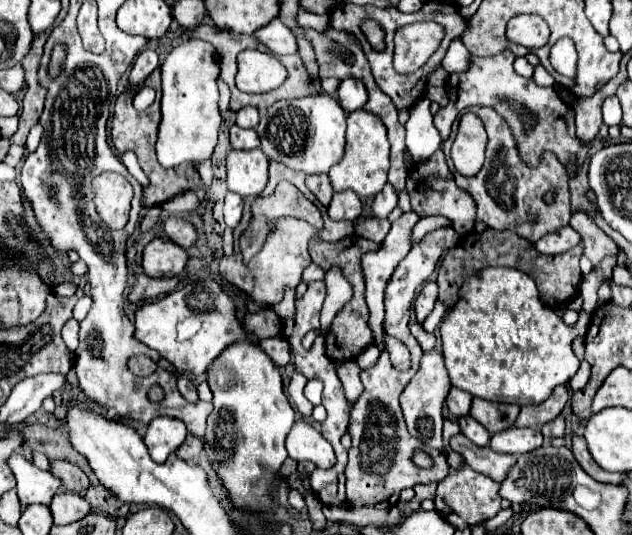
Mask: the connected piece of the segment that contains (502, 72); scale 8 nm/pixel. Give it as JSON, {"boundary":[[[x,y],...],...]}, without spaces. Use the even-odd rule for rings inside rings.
{"boundary":[[[507,49],[503,53],[491,55],[491,57],[469,57],[469,67],[461,73],[451,73],[447,83],[445,83],[445,91],[449,95],[449,103],[445,107],[441,107],[435,113],[435,127],[439,129],[441,137],[447,139],[451,125],[455,121],[455,115],[461,113],[465,107],[471,105],[491,105],[497,107],[499,113],[503,115],[503,119],[507,119],[507,123],[511,125],[515,139],[519,141],[519,151],[521,157],[535,167],[543,155],[543,151],[551,151],[557,155],[557,159],[567,165],[571,155],[577,155],[579,165],[583,163],[583,159],[587,157],[587,151],[591,145],[581,145],[579,139],[575,137],[575,113],[571,107],[567,107],[551,87],[539,87],[533,79],[525,79],[521,75],[515,73],[513,69],[513,59],[515,55]],[[507,97],[507,101],[503,101]],[[517,105],[523,107],[525,111],[529,111],[531,117],[537,119],[537,123],[531,129],[525,129],[521,115],[517,111]]]}

